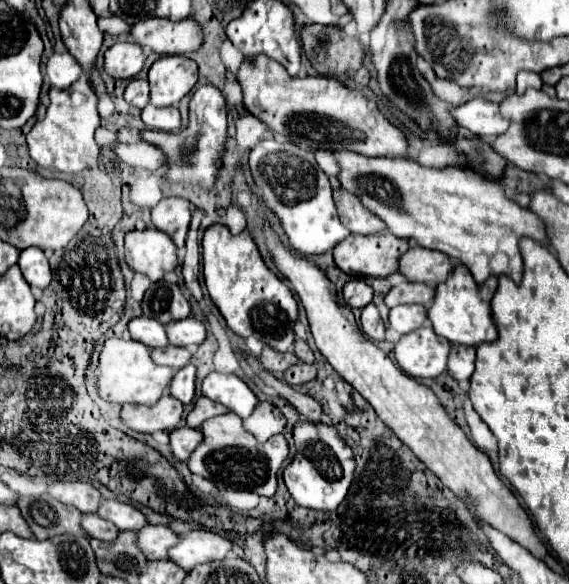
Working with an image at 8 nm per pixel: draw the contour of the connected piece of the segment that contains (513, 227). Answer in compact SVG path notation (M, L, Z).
M337 151L335 157L341 167L339 181L343 189L355 193L367 209L379 215L393 235L407 237L415 245L441 251L461 261L471 271L477 283L485 283L491 275L495 277L507 275L509 279L519 283L521 271L523 271L519 239L531 237L537 243L547 243L545 221L539 215L531 213L529 209L519 207L505 195L499 183L491 183L483 177L477 177L473 171L459 169L459 167L433 169L433 167L423 167L417 161L411 161L405 157L393 157L393 159L391 157L365 157L365 155L351 153L351 151Z

